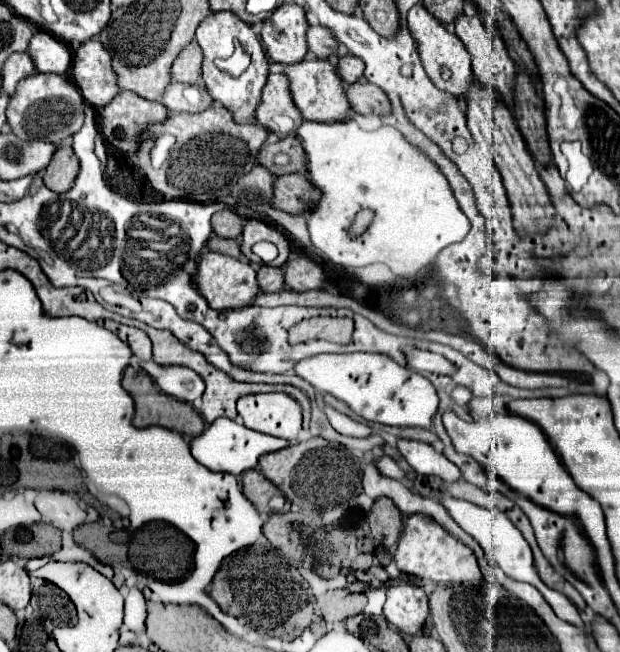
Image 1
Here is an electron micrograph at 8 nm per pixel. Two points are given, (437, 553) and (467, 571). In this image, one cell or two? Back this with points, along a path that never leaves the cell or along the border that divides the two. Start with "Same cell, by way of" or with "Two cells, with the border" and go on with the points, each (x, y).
Same cell, by way of (452, 566)

